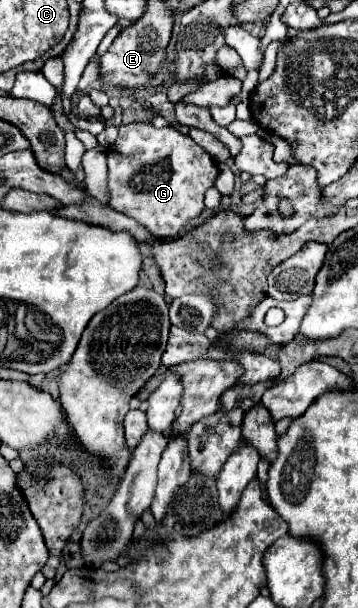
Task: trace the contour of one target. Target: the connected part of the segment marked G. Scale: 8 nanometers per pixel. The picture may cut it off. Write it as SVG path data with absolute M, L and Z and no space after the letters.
M146 122L124 124L120 126L114 150L108 150L110 206L146 226L154 238L178 236L184 226L202 212L204 192L214 186L216 178L218 166L212 156L174 126L154 128Z

